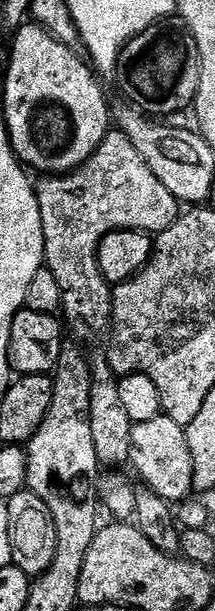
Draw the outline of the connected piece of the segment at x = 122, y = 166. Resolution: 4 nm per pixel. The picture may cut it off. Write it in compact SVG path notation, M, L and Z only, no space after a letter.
M119 130L105 133L103 142L97 148L97 153L86 164L76 168L73 172L64 174L49 174L44 177L42 184L36 185L39 198L40 214L43 218L43 238L45 239L44 267L55 274L61 287L61 312L64 319L77 328L106 327L107 312L101 308L93 308L93 274L95 278L95 257L100 243L107 234L119 230L135 230L156 234L167 230L177 220L179 215L179 201L173 197L171 190L155 178L151 166L147 166L145 159L135 150L131 138Z

